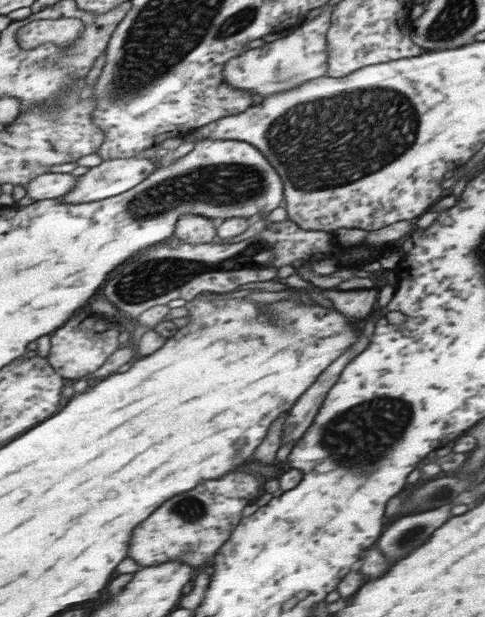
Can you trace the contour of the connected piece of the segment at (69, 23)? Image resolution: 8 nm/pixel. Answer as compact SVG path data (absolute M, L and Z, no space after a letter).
M77 18L43 19L27 23L27 26L19 30L18 41L27 50L45 43L69 47L79 39L83 29L85 22Z

